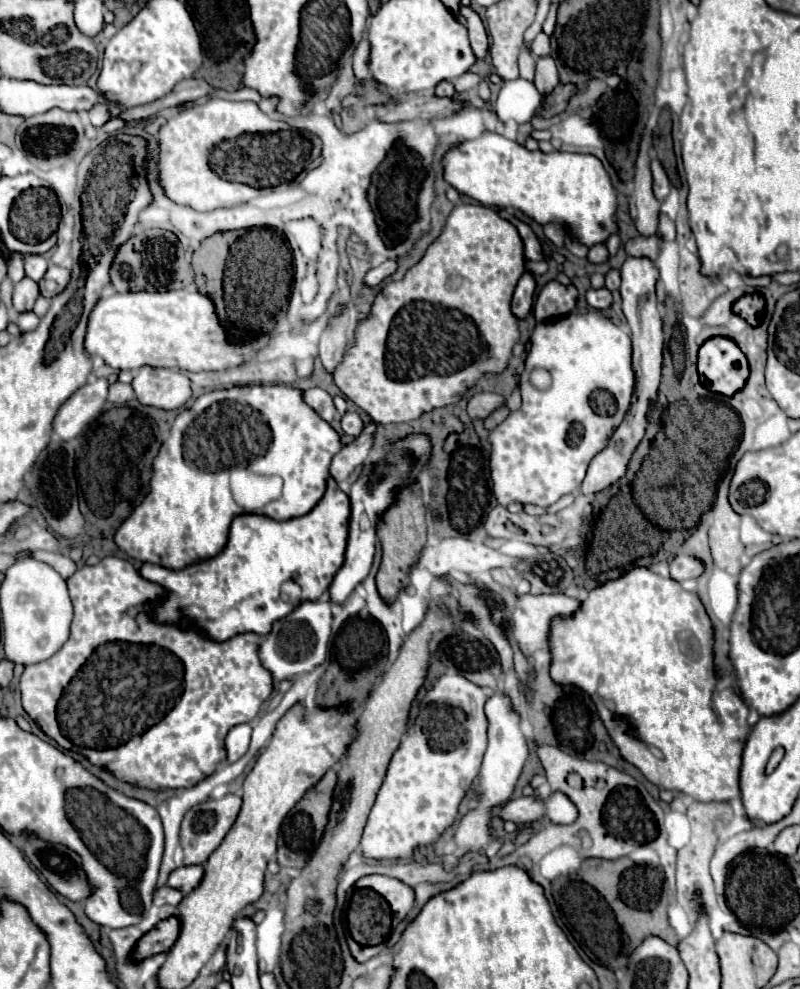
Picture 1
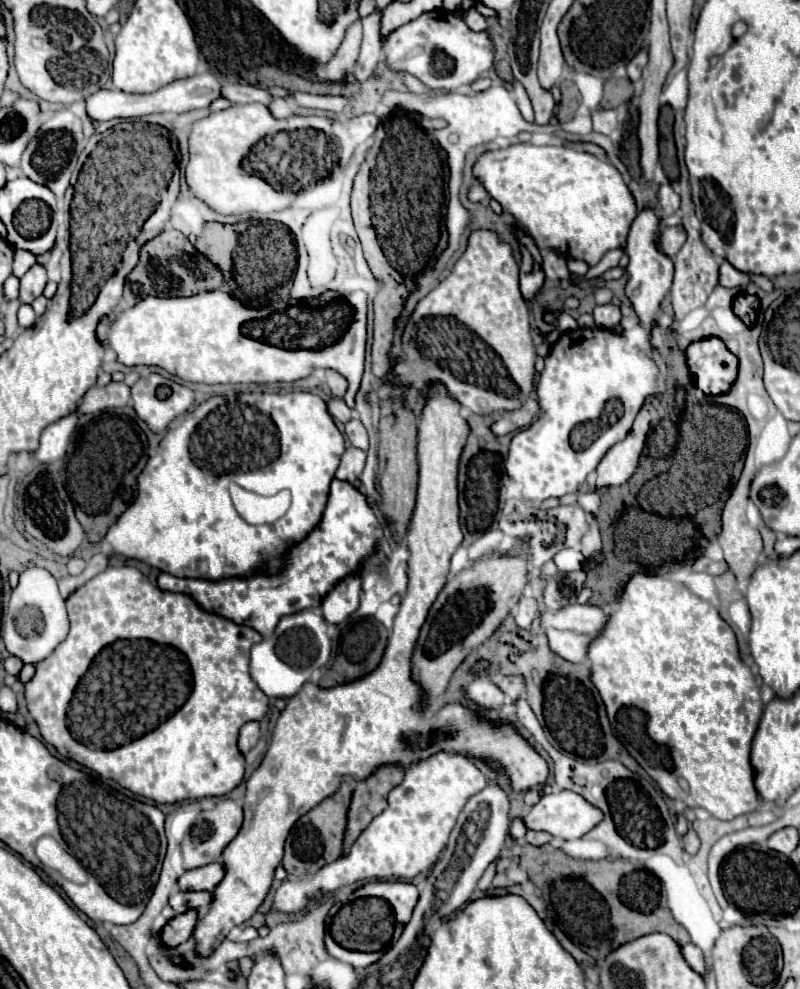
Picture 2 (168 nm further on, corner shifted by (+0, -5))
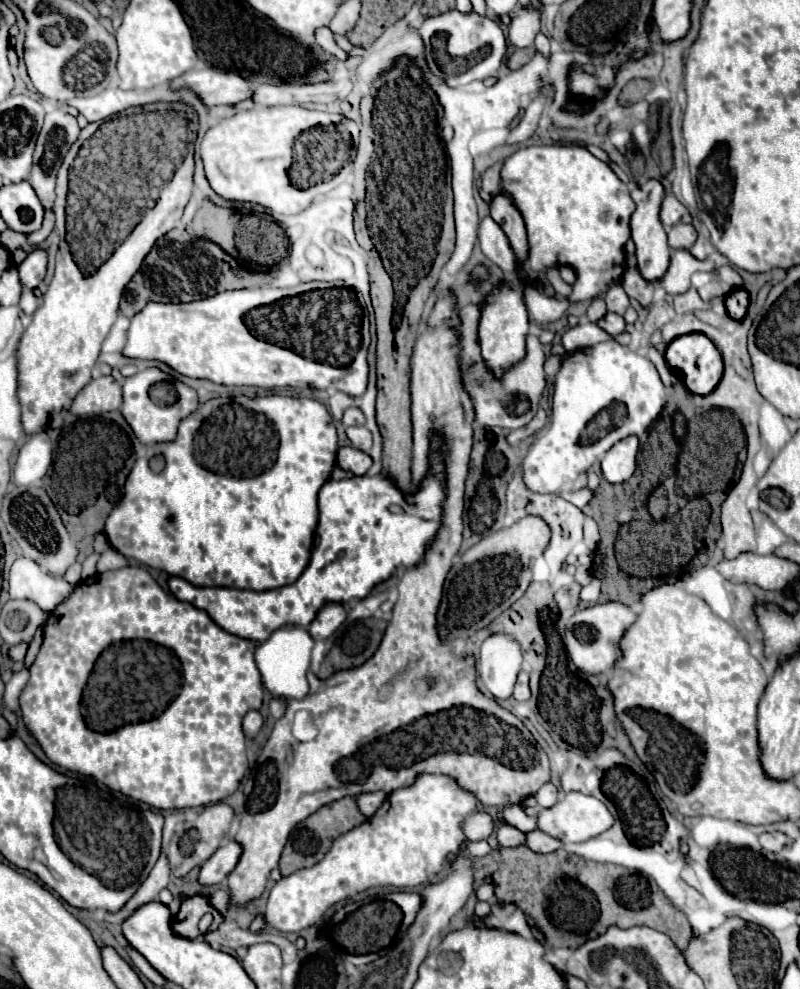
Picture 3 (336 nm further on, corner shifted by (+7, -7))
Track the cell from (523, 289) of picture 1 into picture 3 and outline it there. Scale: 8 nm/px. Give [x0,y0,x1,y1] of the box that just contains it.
[490,192,528,264]

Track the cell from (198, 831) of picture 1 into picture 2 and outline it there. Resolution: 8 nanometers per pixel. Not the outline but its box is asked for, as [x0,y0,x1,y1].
[181,798,243,870]

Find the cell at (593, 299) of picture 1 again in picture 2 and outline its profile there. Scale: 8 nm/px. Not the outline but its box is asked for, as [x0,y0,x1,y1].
[593,304,621,330]

